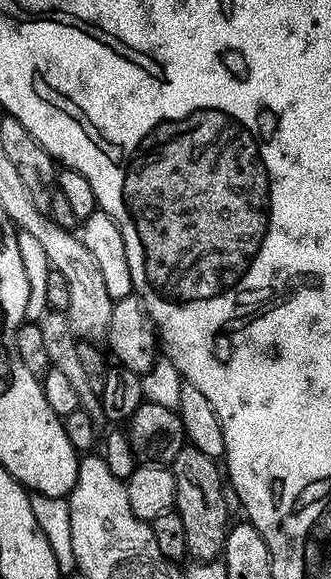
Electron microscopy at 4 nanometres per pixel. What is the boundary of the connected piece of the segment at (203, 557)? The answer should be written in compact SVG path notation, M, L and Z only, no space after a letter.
M183 445L180 453L176 453L172 464L174 480L176 481L176 497L174 498L174 510L178 512L180 521L184 521L184 534L188 541L187 556L194 561L214 561L222 552L222 544L226 542L226 495L222 492L224 487L224 475L219 464L208 453L200 453L200 449L189 445Z

